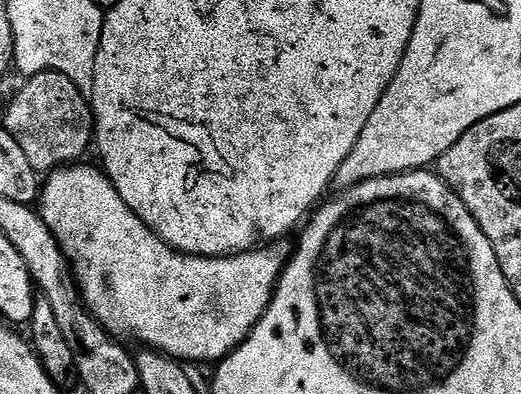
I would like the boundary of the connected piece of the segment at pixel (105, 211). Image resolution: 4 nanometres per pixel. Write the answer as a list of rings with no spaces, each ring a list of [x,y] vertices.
[[[74,163],[64,168],[59,168],[52,172],[50,176],[42,182],[41,196],[37,202],[37,208],[43,215],[49,231],[53,233],[59,246],[63,248],[63,254],[71,262],[71,272],[74,276],[76,285],[79,286],[79,295],[87,310],[89,310],[97,320],[103,325],[108,333],[119,339],[132,337],[135,341],[140,341],[143,347],[150,347],[152,350],[165,353],[169,357],[174,357],[180,362],[187,361],[212,361],[218,363],[223,358],[230,355],[255,329],[255,325],[265,315],[269,303],[275,294],[275,284],[279,282],[279,277],[283,274],[283,268],[287,266],[287,260],[291,258],[293,245],[290,240],[280,239],[274,243],[264,244],[258,249],[250,249],[247,253],[235,253],[231,257],[195,257],[191,253],[178,253],[170,245],[161,240],[160,237],[141,218],[130,209],[121,199],[117,187],[102,168],[86,163]]]

